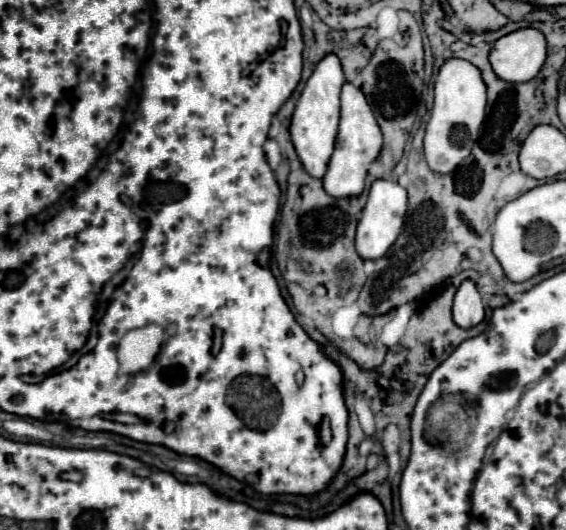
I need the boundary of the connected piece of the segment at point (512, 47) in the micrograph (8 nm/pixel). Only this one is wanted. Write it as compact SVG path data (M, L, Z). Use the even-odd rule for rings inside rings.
M519 28L499 38L489 54L495 74L507 82L527 82L545 62L545 38L537 28Z

